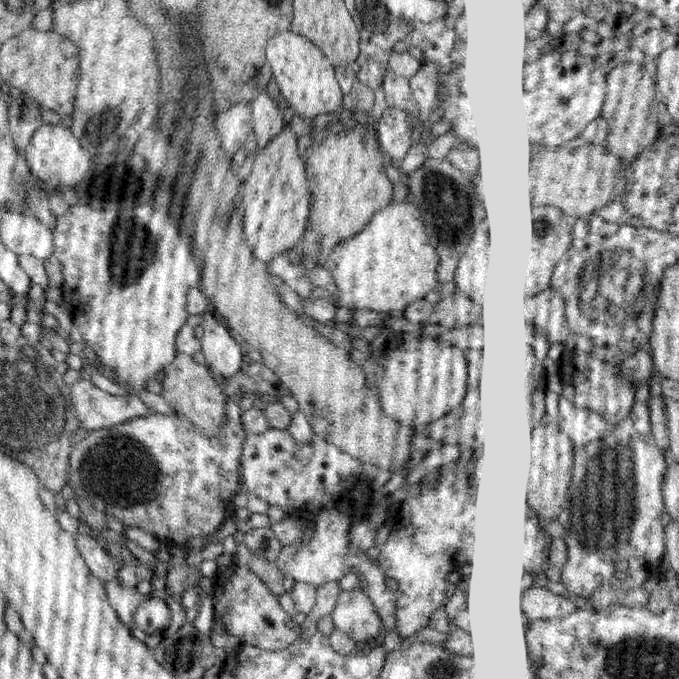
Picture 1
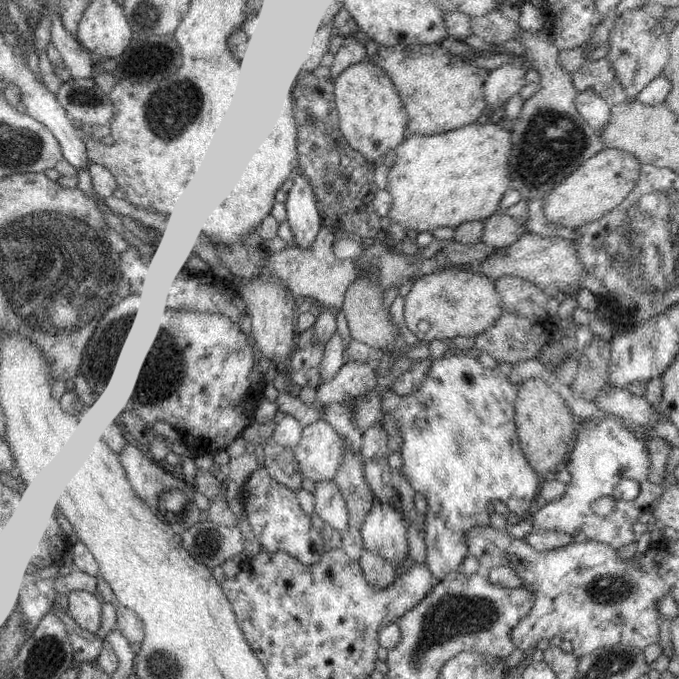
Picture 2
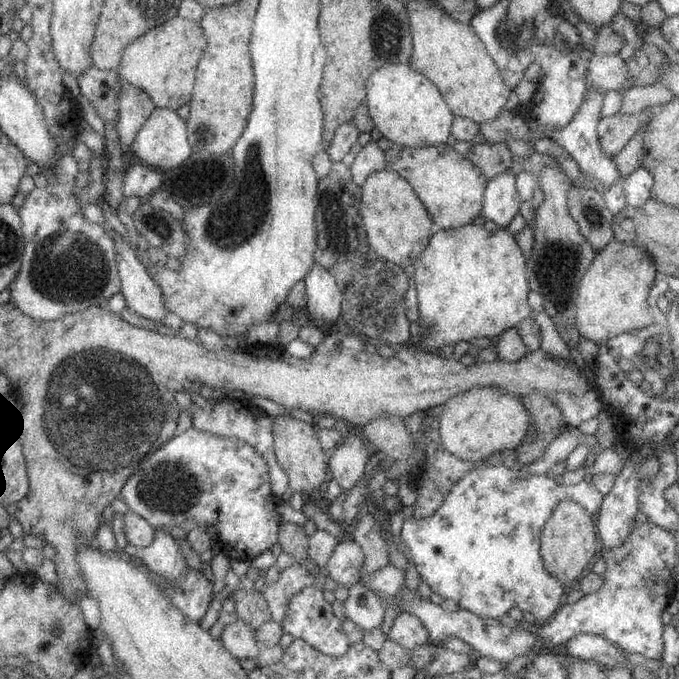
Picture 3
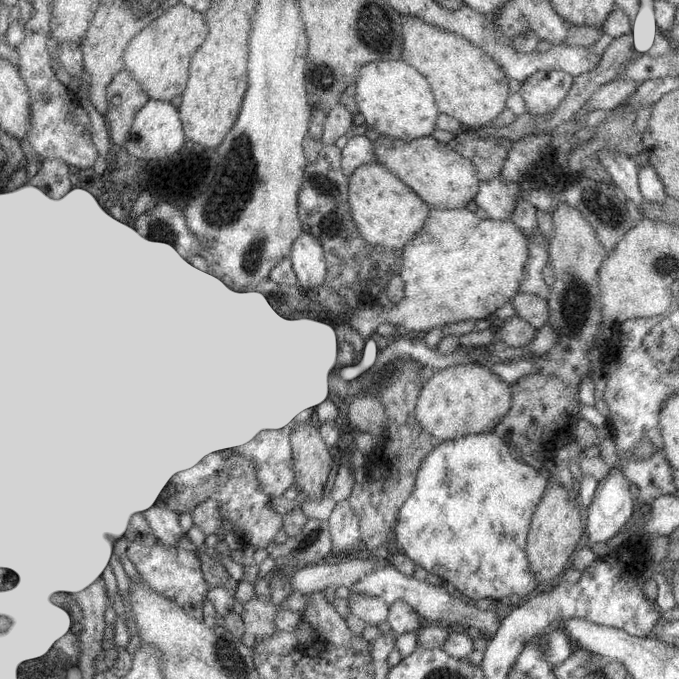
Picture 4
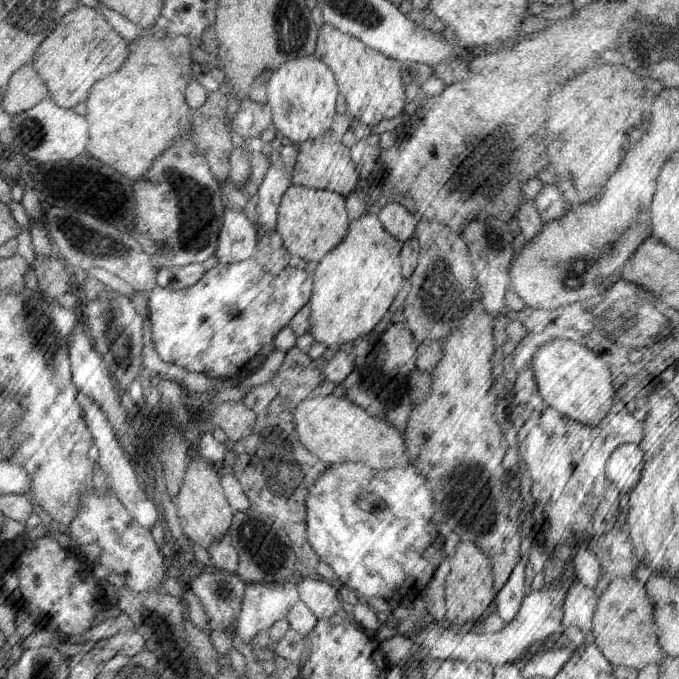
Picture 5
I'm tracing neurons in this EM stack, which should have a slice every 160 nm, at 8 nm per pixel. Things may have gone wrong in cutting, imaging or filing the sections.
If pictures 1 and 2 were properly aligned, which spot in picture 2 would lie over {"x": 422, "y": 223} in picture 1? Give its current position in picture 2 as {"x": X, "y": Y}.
{"x": 515, "y": 144}

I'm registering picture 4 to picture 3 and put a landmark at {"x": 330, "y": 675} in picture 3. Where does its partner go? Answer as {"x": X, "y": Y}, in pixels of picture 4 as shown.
{"x": 329, "y": 666}

